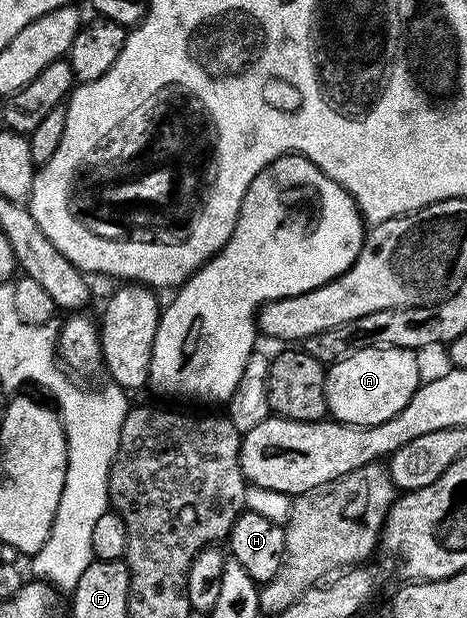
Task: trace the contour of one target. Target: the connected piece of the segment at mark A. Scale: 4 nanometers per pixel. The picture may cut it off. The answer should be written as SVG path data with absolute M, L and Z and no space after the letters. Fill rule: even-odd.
M365 349L341 357L326 371L326 408L329 416L345 425L379 425L392 419L400 411L404 411L408 399L412 399L412 395L418 390L418 357L419 354L413 349Z

